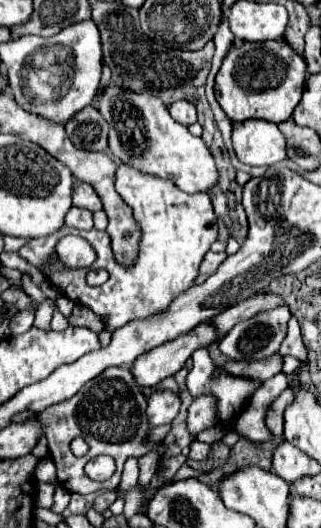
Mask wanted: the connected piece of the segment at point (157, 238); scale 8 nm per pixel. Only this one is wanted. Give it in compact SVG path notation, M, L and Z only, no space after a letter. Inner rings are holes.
M119 164L115 170L115 190L119 196L133 208L135 218L141 226L141 252L137 258L137 266L123 268L115 262L111 252L111 238L107 232L99 230L75 230L63 226L61 230L53 232L45 238L35 238L29 244L25 244L19 250L19 256L25 258L33 266L41 266L51 252L55 252L55 244L59 238L67 234L77 234L85 238L95 250L97 260L91 268L83 270L63 270L59 268L49 276L53 286L59 290L59 286L65 286L63 292L69 300L75 304L83 304L91 308L101 320L107 322L107 330L117 330L125 322L131 322L133 318L145 318L145 314L155 314L157 310L165 310L165 306L185 288L193 286L197 278L197 266L201 258L207 254L209 246L217 240L217 216L213 212L211 200L207 192L187 194L179 190L171 180L145 174L133 166ZM105 268L109 272L109 280L103 286L87 286L85 276L89 270Z

